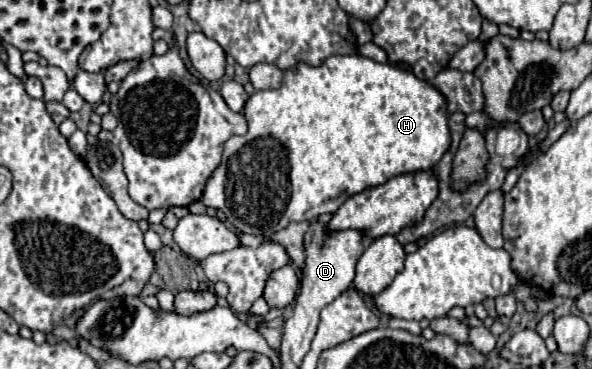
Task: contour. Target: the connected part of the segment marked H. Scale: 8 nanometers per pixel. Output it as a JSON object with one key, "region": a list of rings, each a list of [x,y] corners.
{"region":[[[361,54],[329,56],[317,68],[303,62],[289,68],[281,88],[257,90],[249,96],[243,116],[249,130],[225,142],[221,164],[205,184],[205,206],[221,210],[237,232],[265,238],[291,222],[311,222],[319,214],[333,214],[349,196],[393,176],[431,170],[451,140],[443,94],[413,72],[379,64]]]}

